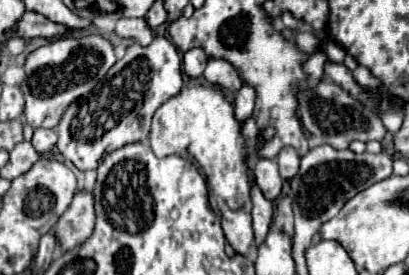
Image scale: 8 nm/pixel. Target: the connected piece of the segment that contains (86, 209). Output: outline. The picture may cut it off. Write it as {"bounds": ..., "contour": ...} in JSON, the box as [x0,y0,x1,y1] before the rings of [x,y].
{"bounds":[54,191,94,251],"contour":[[[76,191],[72,205],[66,209],[66,213],[58,219],[54,233],[58,237],[58,243],[62,251],[70,251],[76,245],[84,243],[94,229],[94,201],[92,191]]]}

